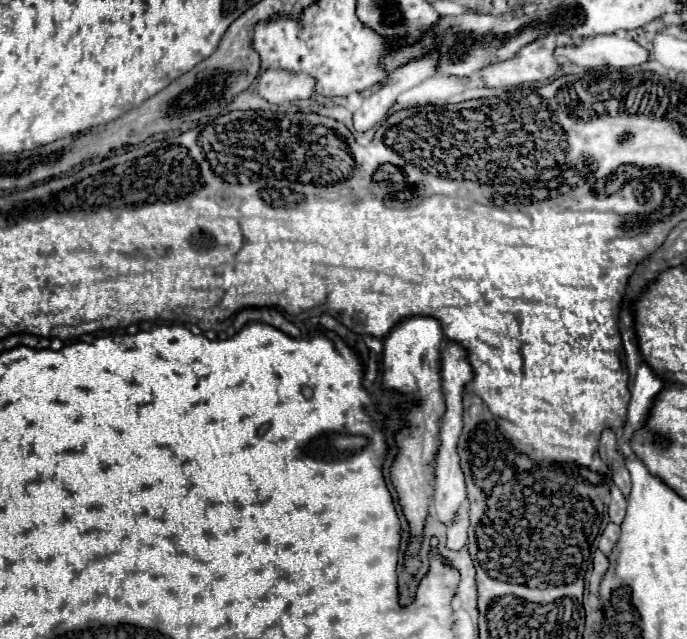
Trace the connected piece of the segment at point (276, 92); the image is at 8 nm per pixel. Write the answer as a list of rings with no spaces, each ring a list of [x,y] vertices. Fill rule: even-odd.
[[[266,70],[258,76],[258,94],[270,104],[282,104],[292,100],[304,100],[314,94],[316,80],[312,76],[284,72],[284,70]]]

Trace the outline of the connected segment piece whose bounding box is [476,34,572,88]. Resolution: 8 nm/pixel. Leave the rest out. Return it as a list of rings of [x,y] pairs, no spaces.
[[[548,34],[548,36],[542,36],[540,40],[534,40],[532,44],[526,44],[524,48],[520,48],[520,52],[512,58],[512,60],[502,60],[502,62],[496,62],[496,64],[490,64],[486,68],[482,68],[476,78],[488,86],[488,88],[514,88],[516,84],[524,84],[524,82],[538,82],[538,80],[548,80],[550,76],[558,76],[558,70],[560,66],[556,64],[554,60],[554,48],[556,46],[566,46],[566,44],[572,44],[572,38],[570,36],[564,36],[564,34]]]

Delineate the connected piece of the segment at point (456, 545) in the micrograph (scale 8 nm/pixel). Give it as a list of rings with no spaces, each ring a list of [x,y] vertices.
[[[464,500],[464,504],[458,508],[456,512],[456,520],[452,520],[452,524],[448,526],[448,548],[452,550],[460,550],[466,544],[466,530],[468,530],[468,500]]]

